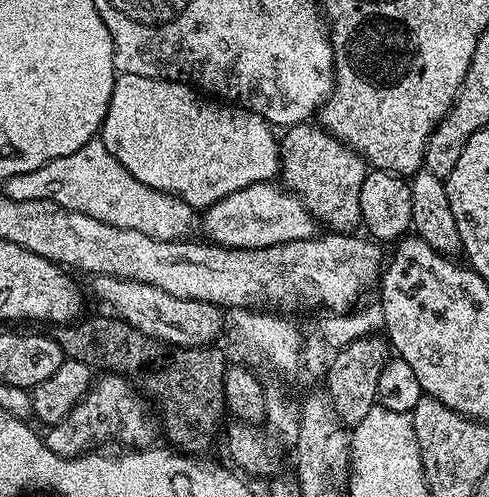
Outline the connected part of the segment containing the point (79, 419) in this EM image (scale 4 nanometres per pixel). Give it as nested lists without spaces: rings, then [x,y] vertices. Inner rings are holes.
[[[103,374],[92,383],[79,404],[61,418],[61,422],[46,429],[45,439],[49,450],[62,456],[81,456],[96,446],[107,446],[110,440],[116,440],[119,446],[147,446],[152,443],[157,432],[157,416],[144,396],[132,381],[118,374]]]

